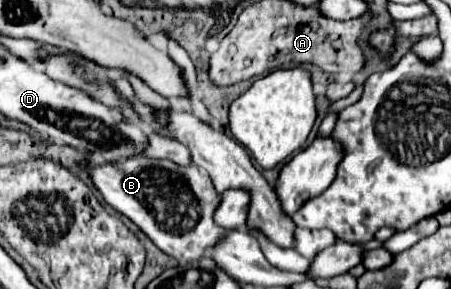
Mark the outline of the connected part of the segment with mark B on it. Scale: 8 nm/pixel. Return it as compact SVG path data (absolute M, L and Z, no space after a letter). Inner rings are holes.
M127 158L125 162L105 162L97 164L95 160L85 160L85 172L89 174L93 186L101 192L103 200L127 216L133 224L137 224L151 240L157 244L165 254L179 260L179 264L191 262L201 258L213 244L217 244L223 236L223 228L219 228L213 222L213 212L219 204L219 194L205 170L197 166L177 166L169 160L157 160L157 158Z

